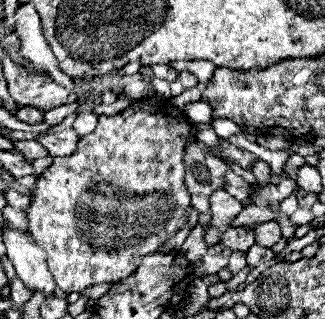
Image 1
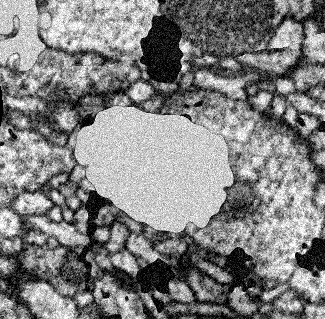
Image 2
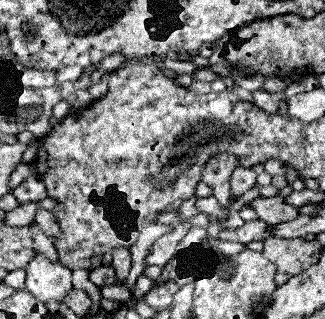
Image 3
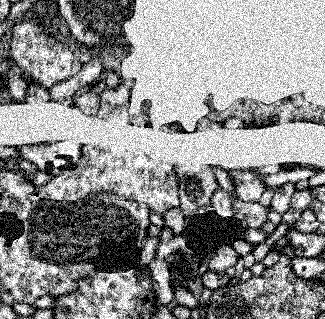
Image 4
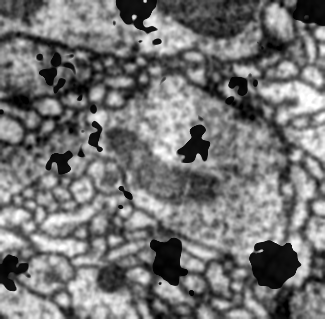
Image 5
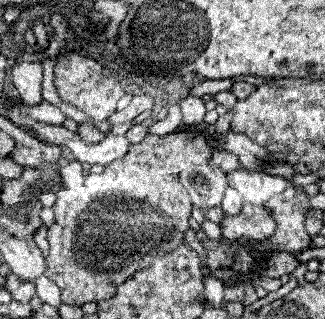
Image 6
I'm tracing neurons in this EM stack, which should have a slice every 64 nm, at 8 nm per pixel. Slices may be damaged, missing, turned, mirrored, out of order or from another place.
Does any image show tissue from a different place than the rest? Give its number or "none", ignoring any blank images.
none

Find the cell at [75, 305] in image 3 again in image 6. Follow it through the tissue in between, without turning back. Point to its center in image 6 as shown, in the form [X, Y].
[46, 316]

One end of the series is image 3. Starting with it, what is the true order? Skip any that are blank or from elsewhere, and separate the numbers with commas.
3, 5, 2, 1, 4, 6

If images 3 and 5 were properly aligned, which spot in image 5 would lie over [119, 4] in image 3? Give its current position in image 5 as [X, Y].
[185, 4]

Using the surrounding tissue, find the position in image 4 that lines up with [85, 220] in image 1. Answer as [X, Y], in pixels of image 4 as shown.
[47, 230]

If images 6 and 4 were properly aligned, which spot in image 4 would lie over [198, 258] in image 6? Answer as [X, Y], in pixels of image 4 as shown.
[151, 259]

